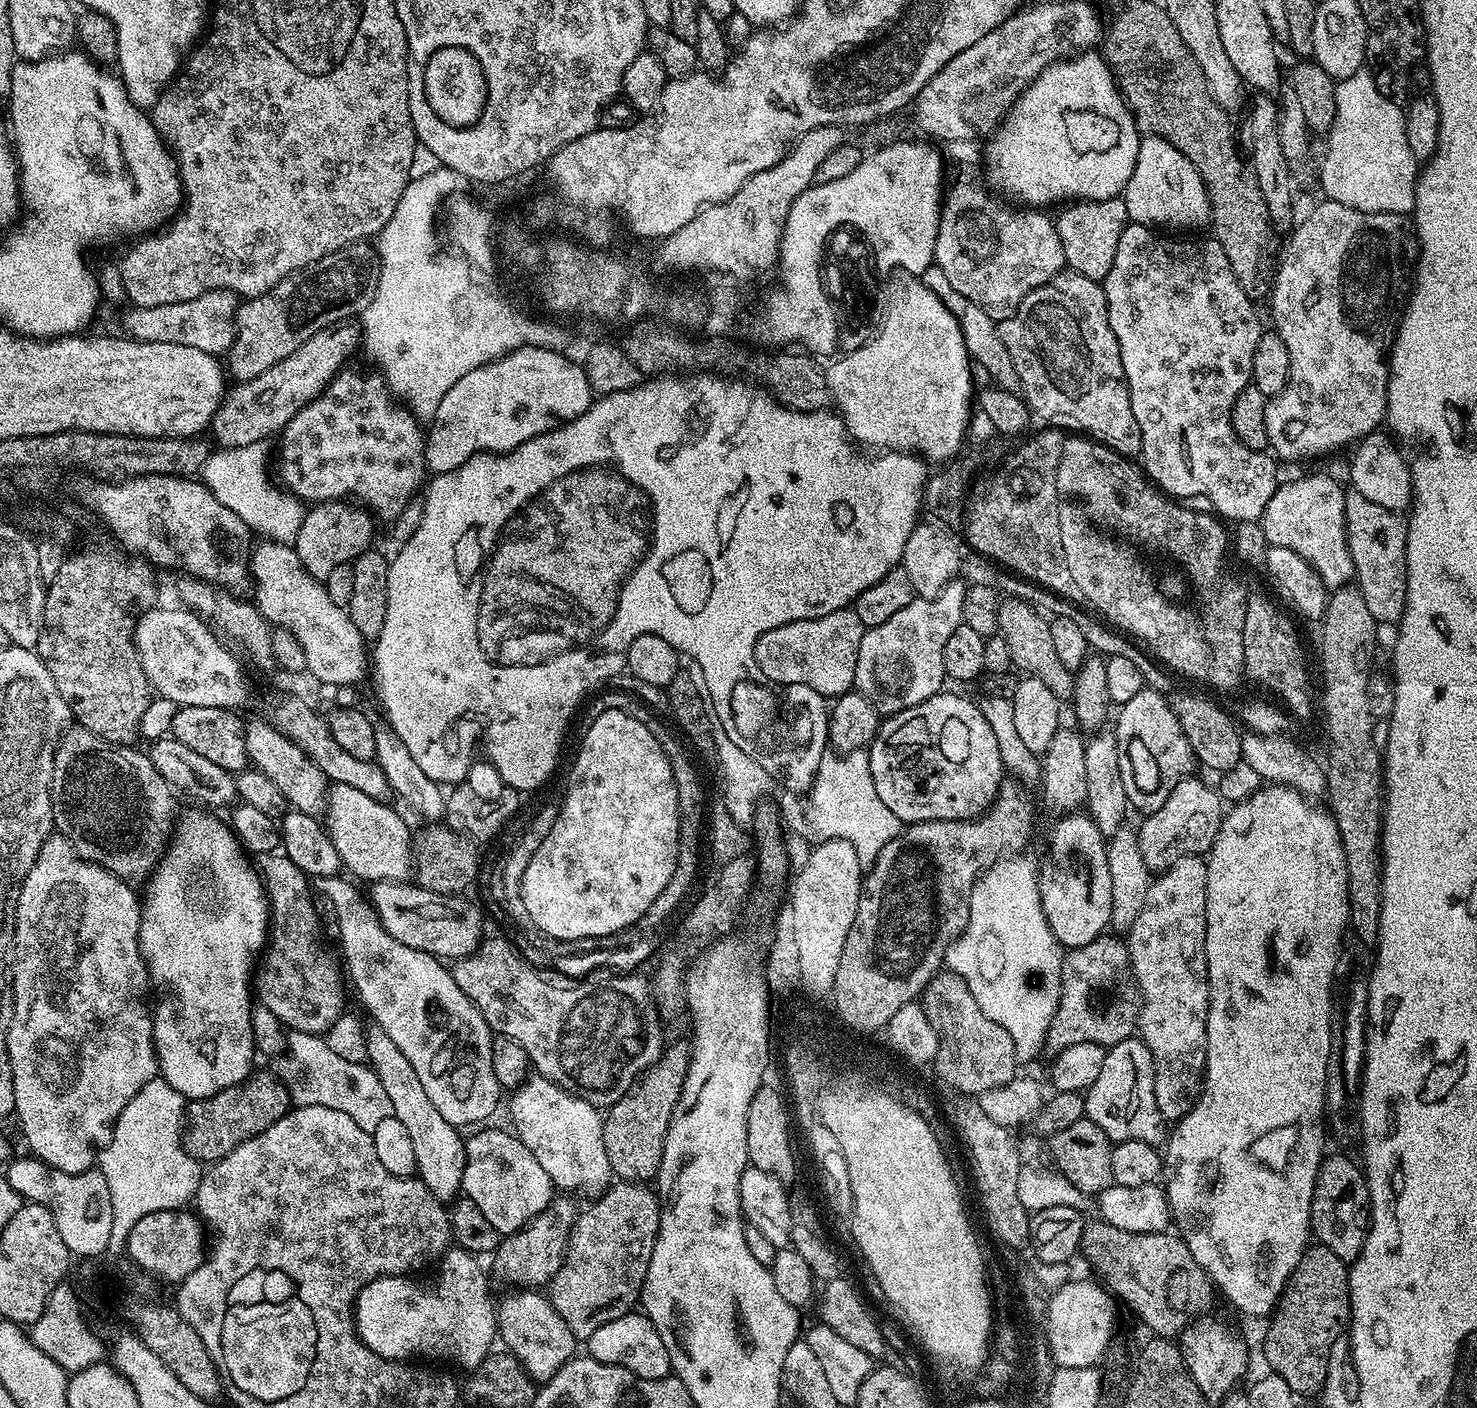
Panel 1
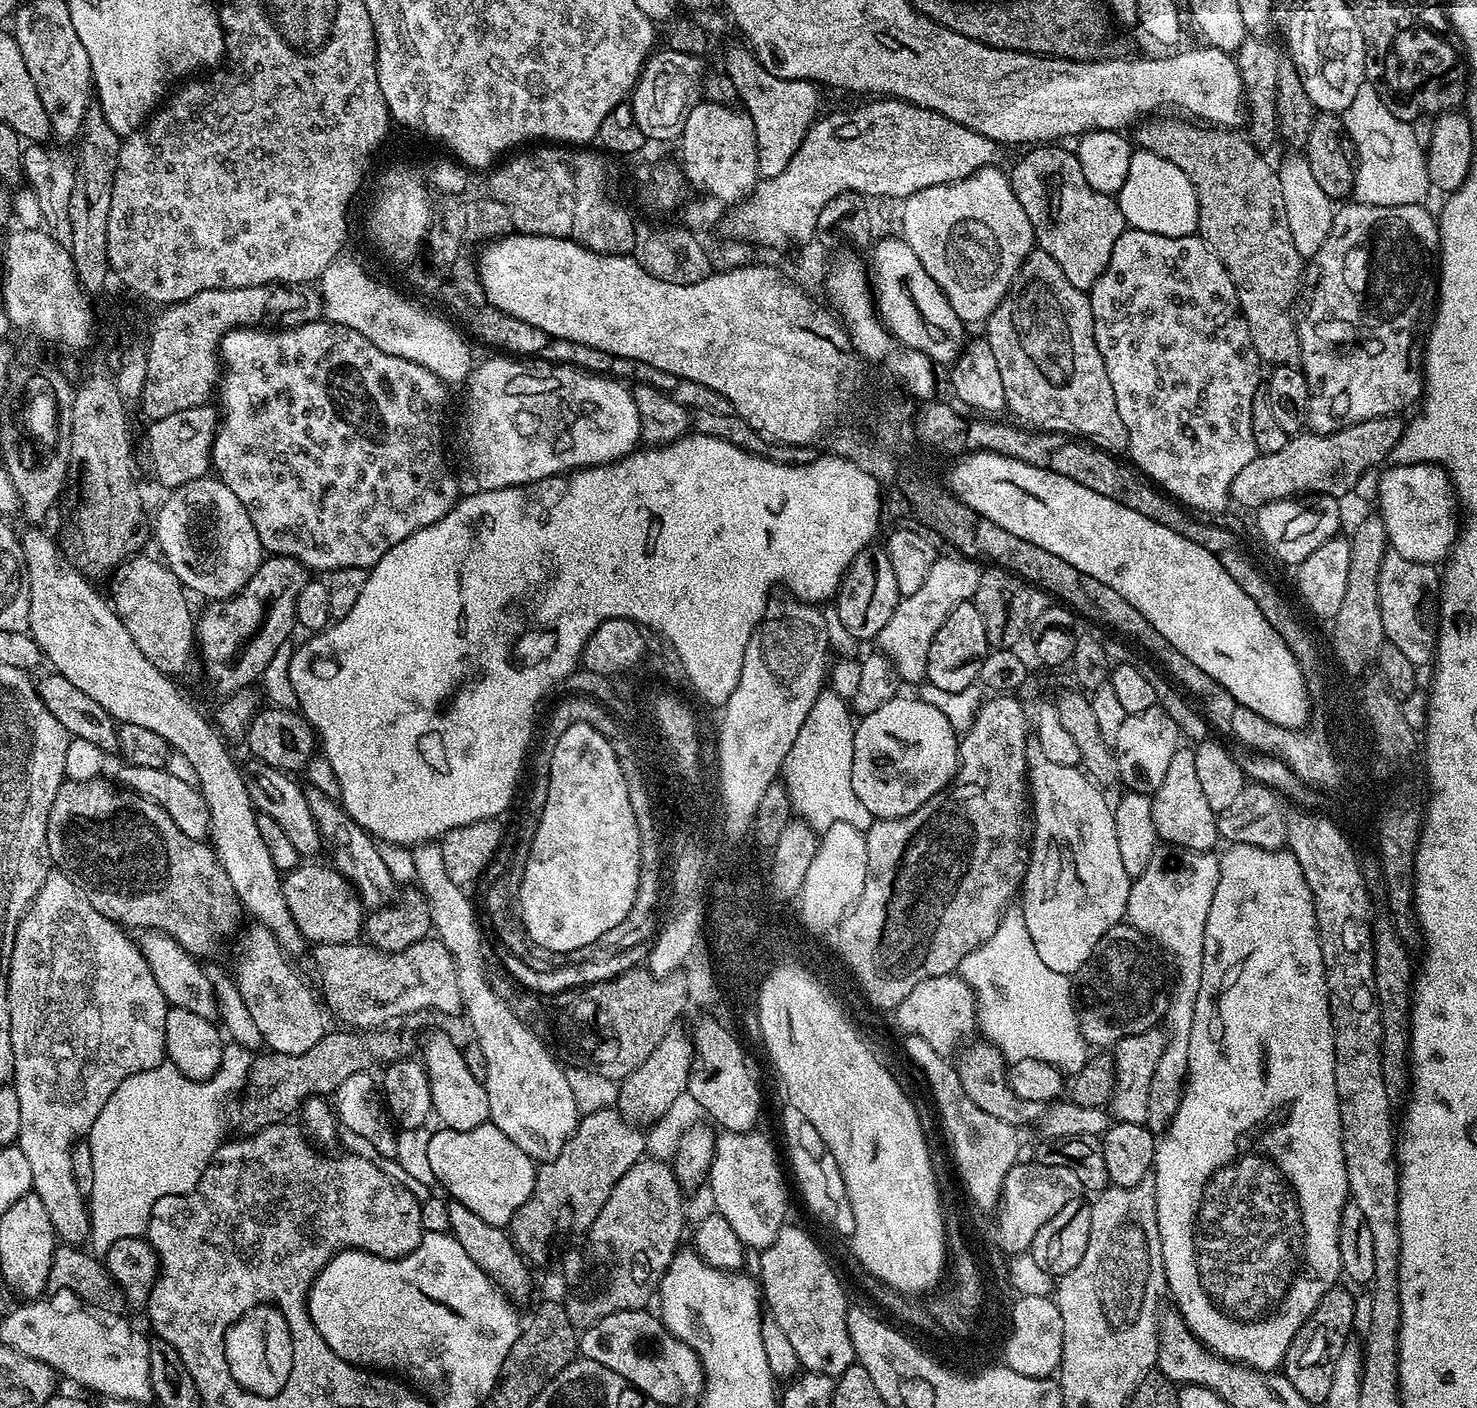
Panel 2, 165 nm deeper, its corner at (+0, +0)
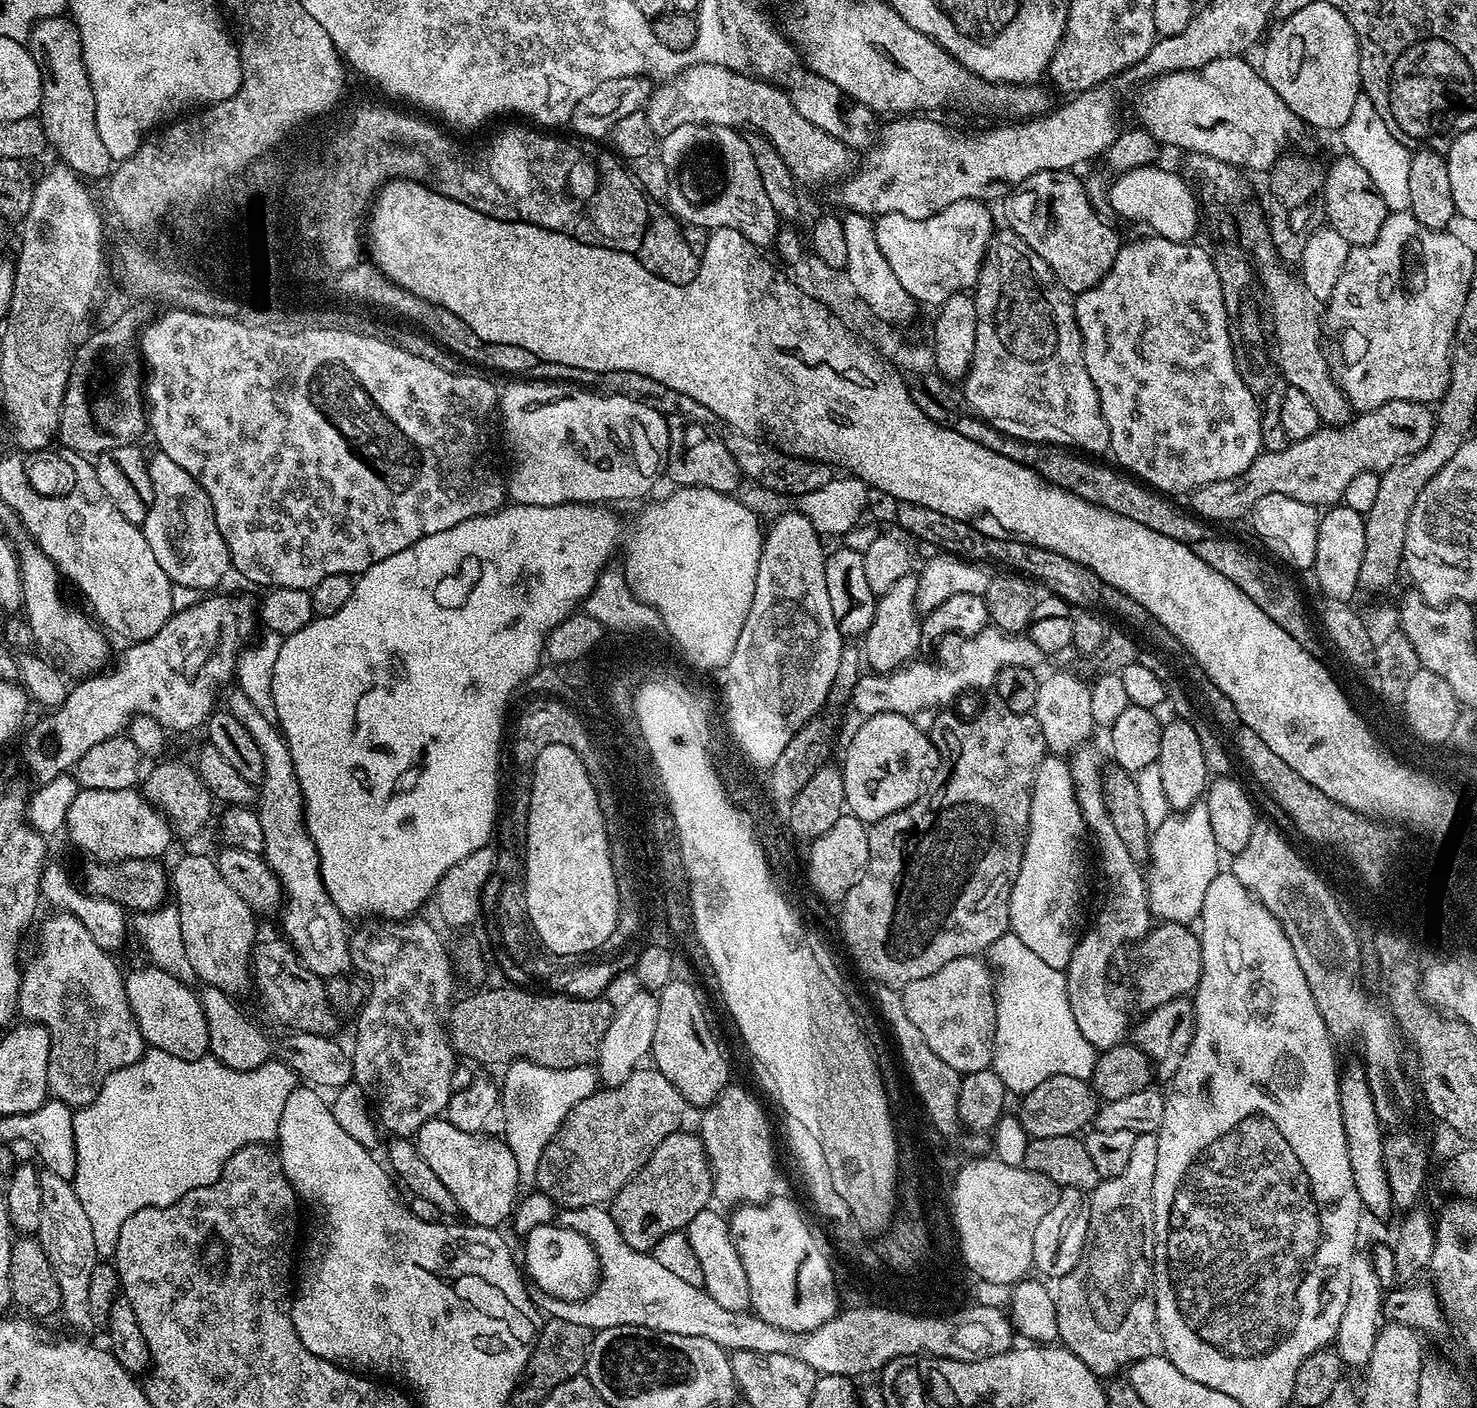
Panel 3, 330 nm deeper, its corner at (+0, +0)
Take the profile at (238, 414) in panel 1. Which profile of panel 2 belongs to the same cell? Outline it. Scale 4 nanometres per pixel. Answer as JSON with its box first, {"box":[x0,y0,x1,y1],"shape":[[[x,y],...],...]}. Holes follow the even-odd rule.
{"box":[148,404,219,490],"shape":[[[210,404],[187,407],[148,425],[148,454],[157,480],[168,490],[203,479],[211,469],[212,444],[219,427],[219,413]]]}

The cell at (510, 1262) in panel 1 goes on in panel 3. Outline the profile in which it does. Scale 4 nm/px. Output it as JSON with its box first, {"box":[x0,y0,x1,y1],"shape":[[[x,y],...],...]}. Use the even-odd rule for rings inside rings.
{"box":[534,1066,686,1210],"shape":[[[641,1066],[637,1068],[635,1072],[630,1074],[630,1078],[626,1078],[626,1082],[622,1082],[613,1088],[601,1087],[599,1090],[593,1092],[591,1096],[582,1098],[582,1102],[578,1102],[573,1106],[568,1117],[564,1119],[563,1125],[560,1131],[557,1132],[556,1137],[554,1137],[544,1148],[542,1158],[538,1162],[538,1170],[536,1171],[536,1179],[534,1181],[535,1187],[540,1187],[537,1189],[539,1189],[543,1195],[547,1196],[548,1199],[552,1201],[553,1205],[560,1207],[561,1204],[561,1209],[564,1210],[571,1210],[574,1208],[595,1208],[597,1206],[607,1205],[616,1195],[618,1195],[618,1193],[620,1193],[622,1186],[626,1186],[626,1182],[631,1180],[632,1175],[647,1162],[650,1158],[650,1154],[654,1154],[654,1150],[658,1150],[658,1146],[662,1146],[662,1142],[665,1138],[670,1134],[681,1131],[683,1124],[680,1123],[684,1120],[684,1111],[686,1111],[686,1105],[682,1098],[682,1094],[664,1077],[663,1074],[657,1072],[655,1067],[652,1066]]]}

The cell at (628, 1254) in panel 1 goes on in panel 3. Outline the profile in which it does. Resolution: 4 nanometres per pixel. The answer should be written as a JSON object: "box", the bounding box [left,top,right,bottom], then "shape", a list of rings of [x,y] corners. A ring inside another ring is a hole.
{"box":[610,1130,712,1253],"shape":[[[681,1130],[670,1134],[662,1142],[662,1146],[658,1146],[658,1150],[650,1154],[647,1162],[632,1175],[626,1186],[622,1186],[620,1193],[610,1201],[610,1211],[612,1221],[618,1226],[618,1230],[624,1233],[632,1249],[636,1252],[651,1253],[663,1236],[687,1228],[691,1219],[700,1210],[709,1207],[712,1199],[712,1167],[708,1165],[704,1143],[695,1131]]]}

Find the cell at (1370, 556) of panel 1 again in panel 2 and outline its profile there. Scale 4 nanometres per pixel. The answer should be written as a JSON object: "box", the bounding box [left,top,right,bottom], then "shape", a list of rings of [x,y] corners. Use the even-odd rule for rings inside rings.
{"box":[1378,550,1442,666],"shape":[[[1389,550],[1382,558],[1382,570],[1378,570],[1378,606],[1382,610],[1382,630],[1387,643],[1398,646],[1406,658],[1417,666],[1431,665],[1434,660],[1434,624],[1428,621],[1428,612],[1424,609],[1424,599],[1428,591],[1439,589],[1442,583],[1437,569],[1430,564],[1419,564],[1410,558],[1402,558],[1402,554]]]}

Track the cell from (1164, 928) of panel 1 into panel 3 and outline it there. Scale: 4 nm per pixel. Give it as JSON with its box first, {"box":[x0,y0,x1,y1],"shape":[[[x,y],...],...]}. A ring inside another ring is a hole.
{"box":[1146,810,1222,925],"shape":[[[1192,810],[1187,814],[1170,814],[1166,822],[1162,822],[1162,826],[1158,826],[1158,830],[1150,836],[1150,863],[1147,865],[1149,868],[1146,868],[1148,906],[1152,909],[1153,917],[1170,924],[1191,925],[1199,921],[1210,882],[1214,882],[1214,878],[1222,871],[1222,853],[1214,838],[1214,830],[1207,819],[1198,813],[1199,811]]]}

